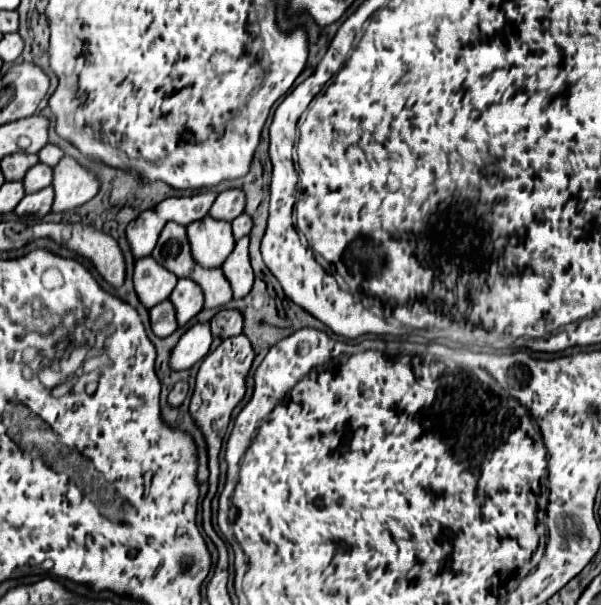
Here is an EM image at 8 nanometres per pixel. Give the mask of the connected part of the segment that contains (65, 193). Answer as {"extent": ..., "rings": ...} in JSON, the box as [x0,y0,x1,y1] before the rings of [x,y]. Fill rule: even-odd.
{"extent":[51,156,99,212],"rings":[[[63,156],[53,166],[53,206],[51,212],[67,212],[73,210],[87,200],[93,198],[93,194],[99,190],[99,182],[93,174],[89,174],[85,168],[81,168],[73,158]]]}

